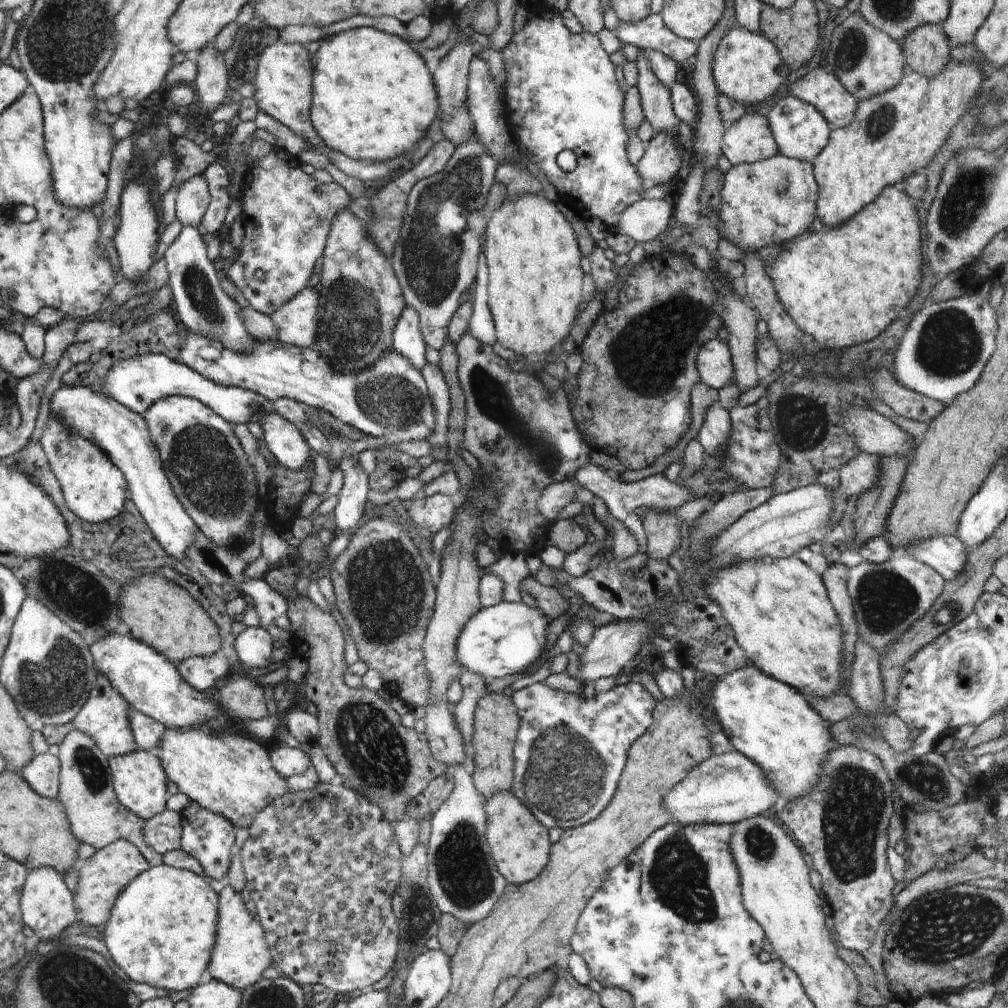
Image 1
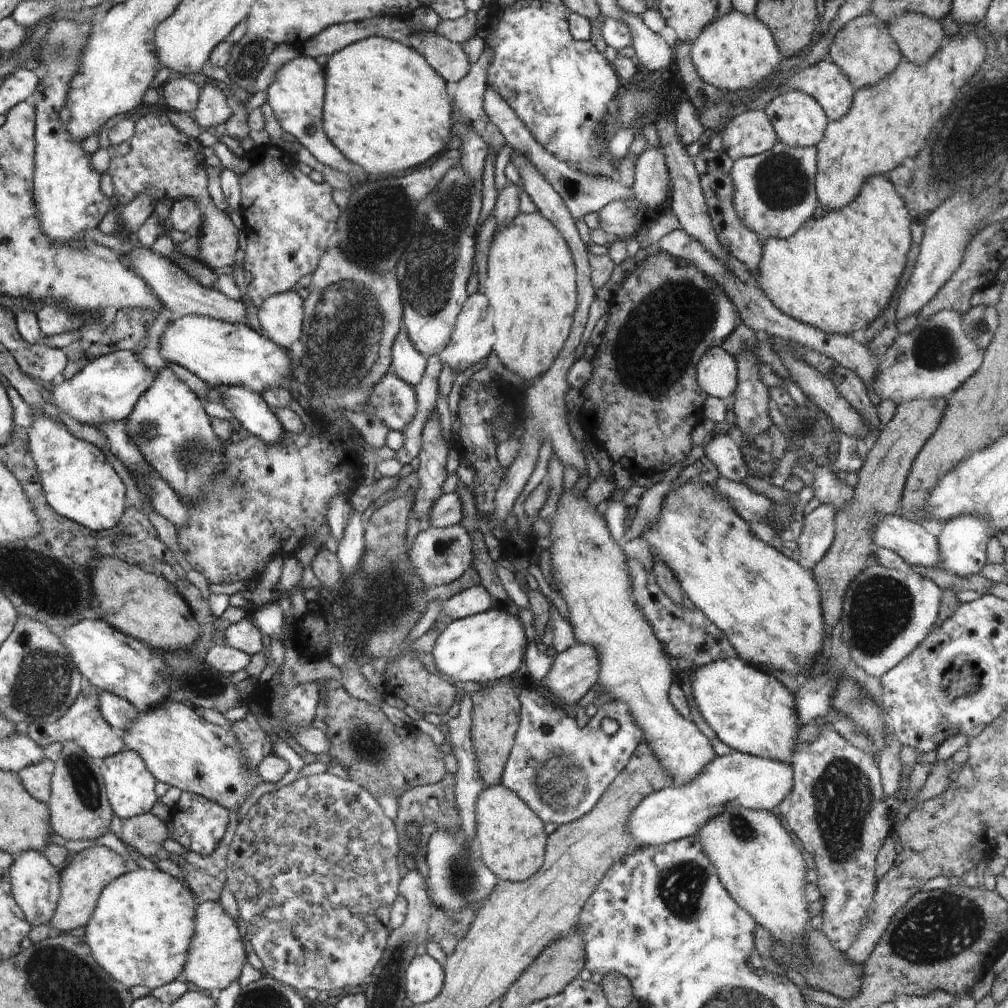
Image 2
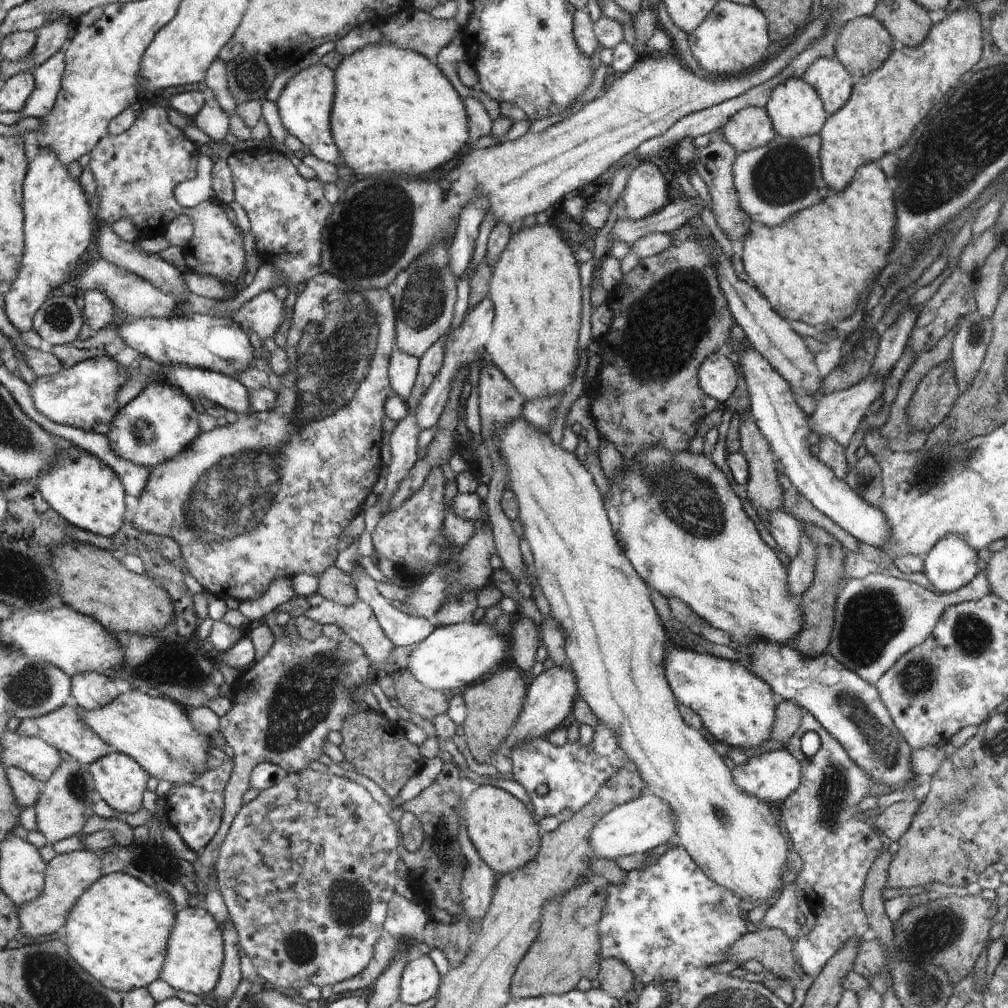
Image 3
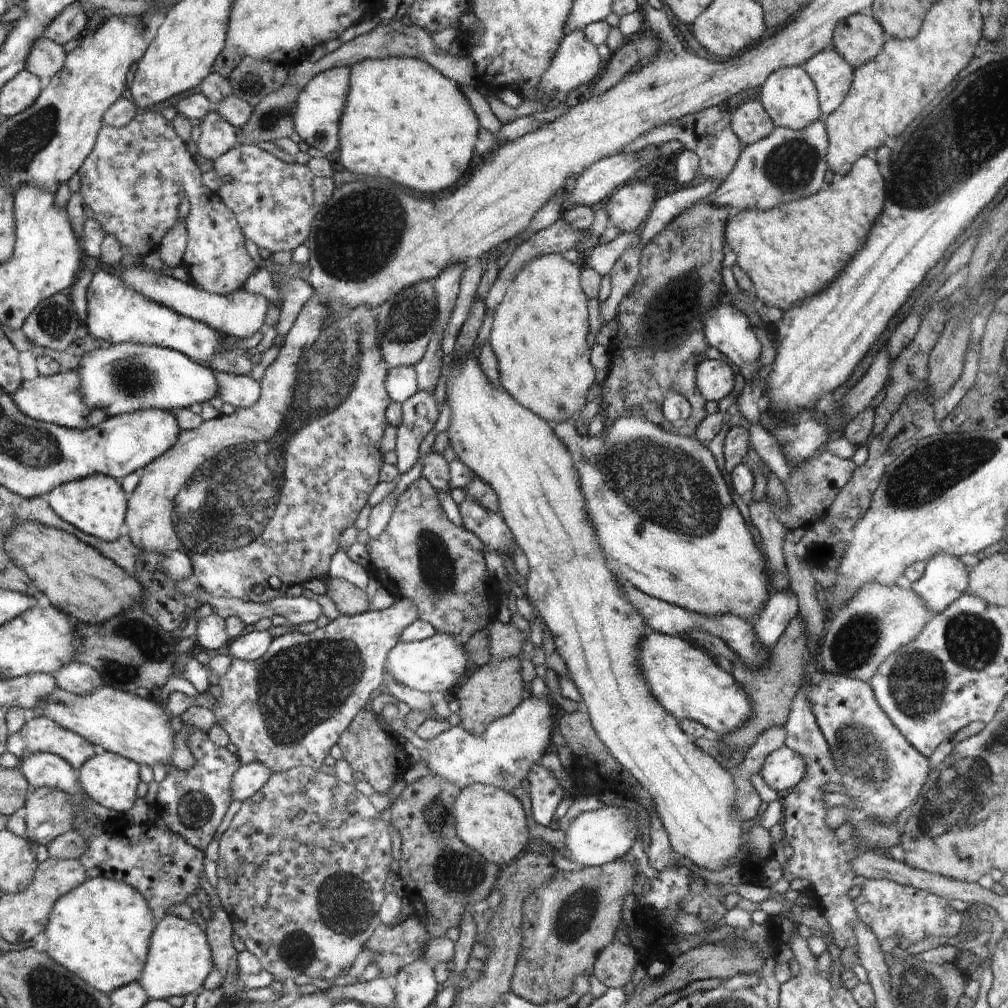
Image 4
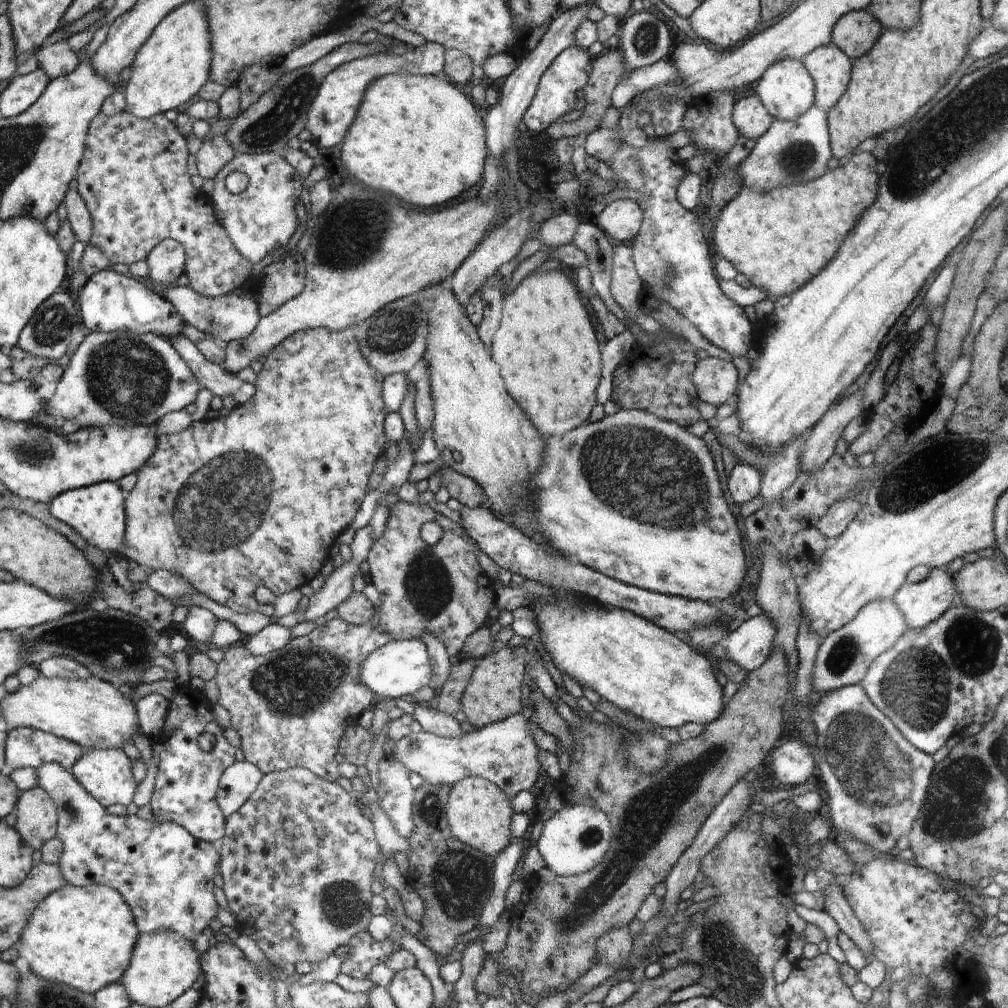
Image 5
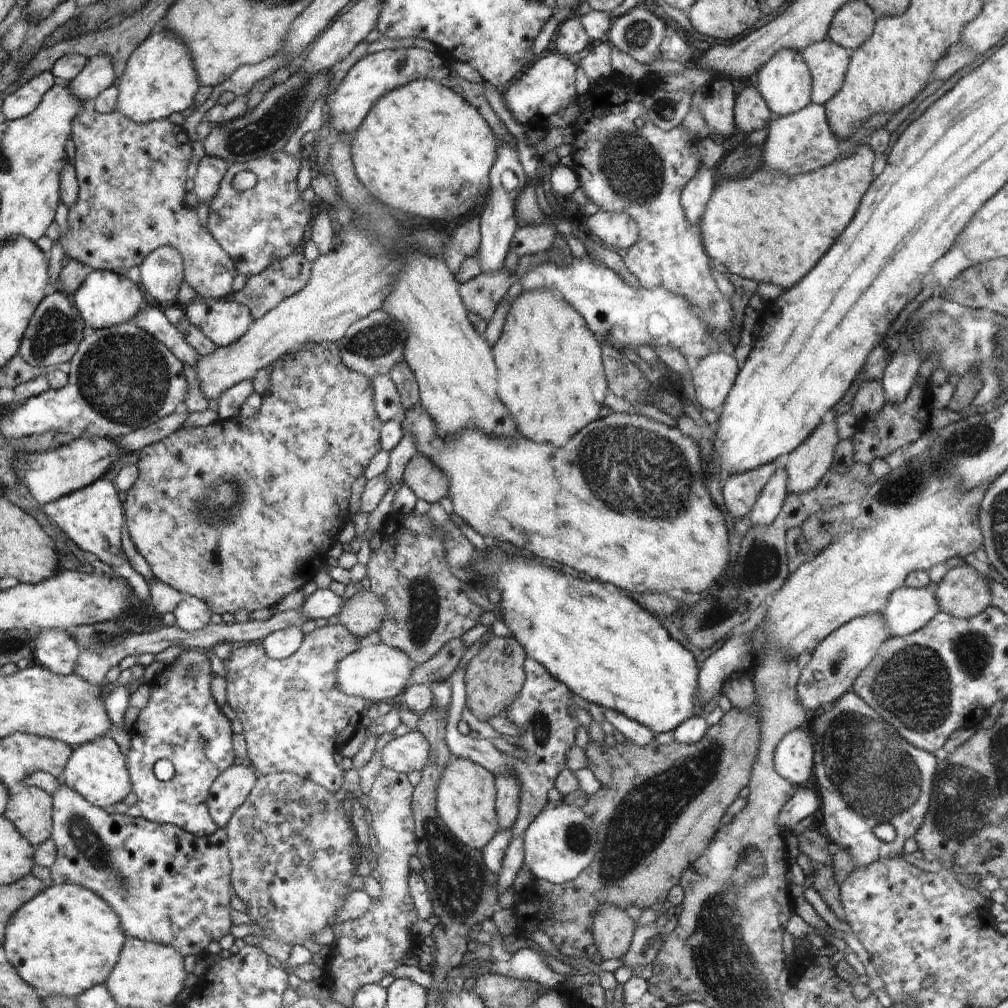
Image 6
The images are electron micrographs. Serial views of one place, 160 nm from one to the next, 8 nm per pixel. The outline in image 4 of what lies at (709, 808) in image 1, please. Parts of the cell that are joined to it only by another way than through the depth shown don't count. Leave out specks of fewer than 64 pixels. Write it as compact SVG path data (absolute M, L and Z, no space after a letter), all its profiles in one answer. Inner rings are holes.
M783 745L767 757L759 774L772 790L784 792L794 789L804 779L806 764L798 752ZM607 804L602 809L580 813L569 823L568 828L564 830L566 834L564 847L572 862L584 866L583 868L600 867L629 854L639 833L637 828L638 813L636 811L620 810L620 807Z

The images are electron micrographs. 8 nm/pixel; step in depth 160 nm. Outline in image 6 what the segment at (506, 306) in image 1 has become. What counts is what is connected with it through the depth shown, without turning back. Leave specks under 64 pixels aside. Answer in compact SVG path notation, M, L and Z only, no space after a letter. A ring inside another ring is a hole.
M549 288L524 291L514 299L506 315L502 332L494 344L498 366L498 393L507 409L516 416L520 436L534 442L566 444L579 430L600 418L600 408L609 393L598 338L588 332L584 317L568 302Z

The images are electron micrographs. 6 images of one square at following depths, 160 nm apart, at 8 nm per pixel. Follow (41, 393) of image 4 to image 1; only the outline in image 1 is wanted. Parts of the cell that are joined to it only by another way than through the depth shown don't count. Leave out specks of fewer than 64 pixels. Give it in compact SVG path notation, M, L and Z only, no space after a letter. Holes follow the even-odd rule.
M148 353L134 356L114 365L105 376L104 384L107 395L134 412L143 414L156 401L169 396L180 395L203 401L224 420L233 424L245 424L258 421L262 415L275 412L275 406L264 395L244 387L225 387L204 378L184 363L175 362L162 353Z

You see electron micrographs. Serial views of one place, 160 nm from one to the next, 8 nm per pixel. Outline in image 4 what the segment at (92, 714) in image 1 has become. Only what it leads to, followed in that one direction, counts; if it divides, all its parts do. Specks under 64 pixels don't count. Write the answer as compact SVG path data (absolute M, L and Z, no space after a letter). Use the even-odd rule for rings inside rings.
M29 716L24 727L20 728L19 732L12 734L7 740L7 752L10 752L16 758L32 756L36 752L52 753L62 757L75 770L83 767L89 759L92 759L92 756L98 754L98 751L97 746L92 745L90 741L84 740L82 736L78 736L78 734L70 732L66 728L62 728L46 716Z

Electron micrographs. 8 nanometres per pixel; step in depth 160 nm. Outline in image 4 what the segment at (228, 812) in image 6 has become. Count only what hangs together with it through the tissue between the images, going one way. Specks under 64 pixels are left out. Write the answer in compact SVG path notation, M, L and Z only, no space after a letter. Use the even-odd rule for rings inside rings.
M260 763L242 764L231 783L234 800L244 801L253 796L270 778L272 772Z

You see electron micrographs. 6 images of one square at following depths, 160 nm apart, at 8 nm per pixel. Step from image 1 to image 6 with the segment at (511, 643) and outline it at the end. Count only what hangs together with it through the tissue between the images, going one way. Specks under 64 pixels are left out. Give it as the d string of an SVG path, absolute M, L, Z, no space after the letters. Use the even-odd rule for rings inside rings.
M366 642L338 663L337 683L339 689L351 697L375 702L393 702L401 698L405 688L410 684L415 666L415 661L399 648L387 646L382 642L375 645Z

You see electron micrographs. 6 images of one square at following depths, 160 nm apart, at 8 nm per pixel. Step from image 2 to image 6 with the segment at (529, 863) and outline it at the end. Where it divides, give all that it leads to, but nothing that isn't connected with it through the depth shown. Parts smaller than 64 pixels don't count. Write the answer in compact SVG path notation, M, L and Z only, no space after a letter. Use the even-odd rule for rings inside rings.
M452 758L437 786L436 808L441 819L458 840L479 851L498 832L499 820L496 820L497 808L494 808L498 789L494 788L494 781L495 776L492 776L490 771L481 765L470 759Z

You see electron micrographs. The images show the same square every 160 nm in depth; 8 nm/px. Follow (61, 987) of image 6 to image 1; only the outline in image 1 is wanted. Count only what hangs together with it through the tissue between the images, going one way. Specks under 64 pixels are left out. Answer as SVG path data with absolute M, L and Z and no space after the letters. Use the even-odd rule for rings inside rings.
M172 865L150 866L138 875L119 894L111 910L111 919L106 923L104 942L109 950L112 966L125 978L164 988L164 990L190 990L203 982L215 951L219 930L219 893L210 887L210 880L186 869Z

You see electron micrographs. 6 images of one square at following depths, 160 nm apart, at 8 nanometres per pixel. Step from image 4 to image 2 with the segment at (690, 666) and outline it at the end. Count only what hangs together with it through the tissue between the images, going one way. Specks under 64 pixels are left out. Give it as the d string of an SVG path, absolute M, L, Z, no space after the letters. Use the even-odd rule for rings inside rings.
M737 656L694 670L691 682L696 706L722 742L741 753L791 764L802 724L795 696L774 675Z

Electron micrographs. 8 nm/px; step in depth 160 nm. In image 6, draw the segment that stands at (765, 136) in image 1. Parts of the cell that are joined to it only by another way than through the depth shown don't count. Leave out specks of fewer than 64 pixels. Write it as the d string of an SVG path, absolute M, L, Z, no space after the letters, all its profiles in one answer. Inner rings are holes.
M756 87L738 88L735 98L735 125L738 130L751 134L768 126L772 114L764 97Z

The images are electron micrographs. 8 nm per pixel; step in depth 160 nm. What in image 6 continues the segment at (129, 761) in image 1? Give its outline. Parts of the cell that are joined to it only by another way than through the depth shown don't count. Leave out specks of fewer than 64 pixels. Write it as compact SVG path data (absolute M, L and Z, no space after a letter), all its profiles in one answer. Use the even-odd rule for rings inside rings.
M110 736L100 737L91 743L74 747L74 754L68 759L60 779L100 808L108 808L110 804L123 802L133 787L127 762L124 762L122 752L118 750L116 742Z

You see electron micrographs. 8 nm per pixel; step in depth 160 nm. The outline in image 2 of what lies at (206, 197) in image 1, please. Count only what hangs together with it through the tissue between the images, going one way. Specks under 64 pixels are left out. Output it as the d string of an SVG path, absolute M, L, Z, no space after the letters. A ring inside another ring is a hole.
M184 197L175 200L168 219L172 229L180 230L190 237L200 235L203 220L200 207L194 199Z

